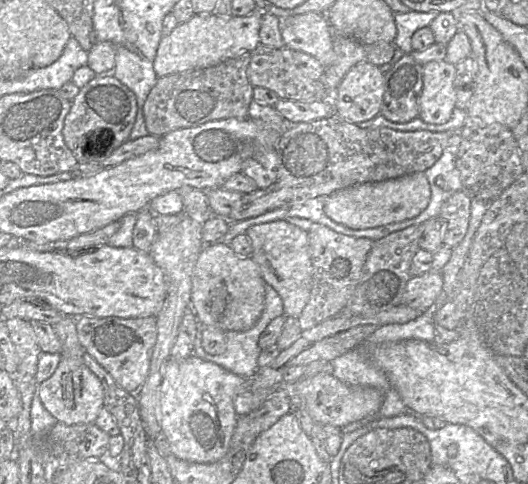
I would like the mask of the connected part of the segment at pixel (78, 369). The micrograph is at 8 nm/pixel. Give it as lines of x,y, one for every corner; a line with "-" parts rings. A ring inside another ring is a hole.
65,316
52,327
62,345
61,361
53,375
38,384
40,400
45,409
60,423
65,425
95,423
103,406
103,388
97,376
83,362
83,354
86,351
79,342
76,321
73,317

